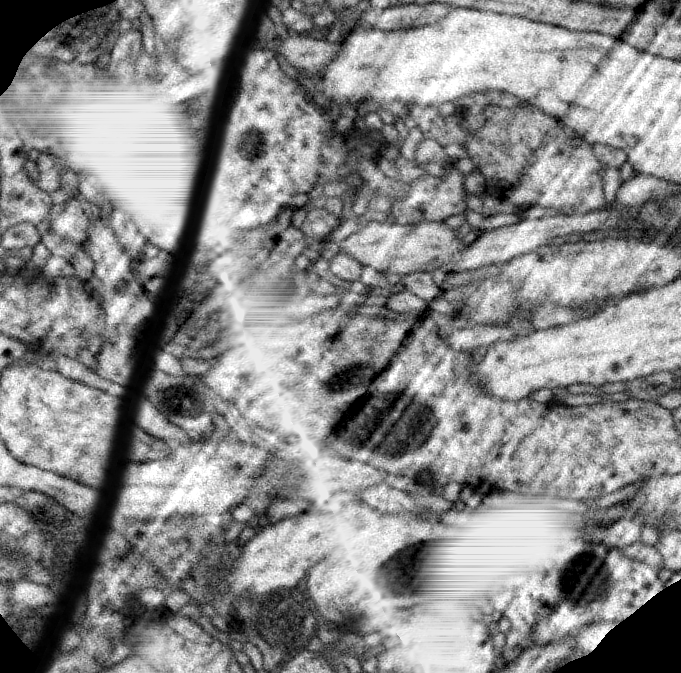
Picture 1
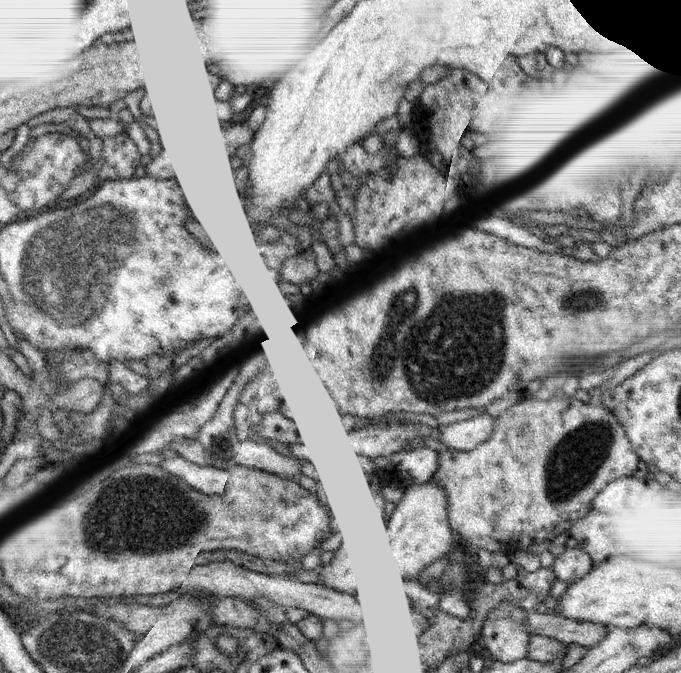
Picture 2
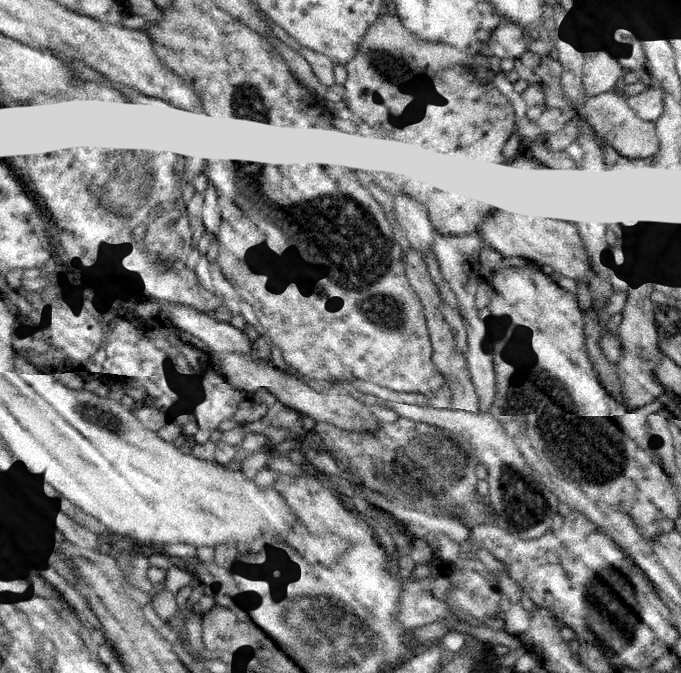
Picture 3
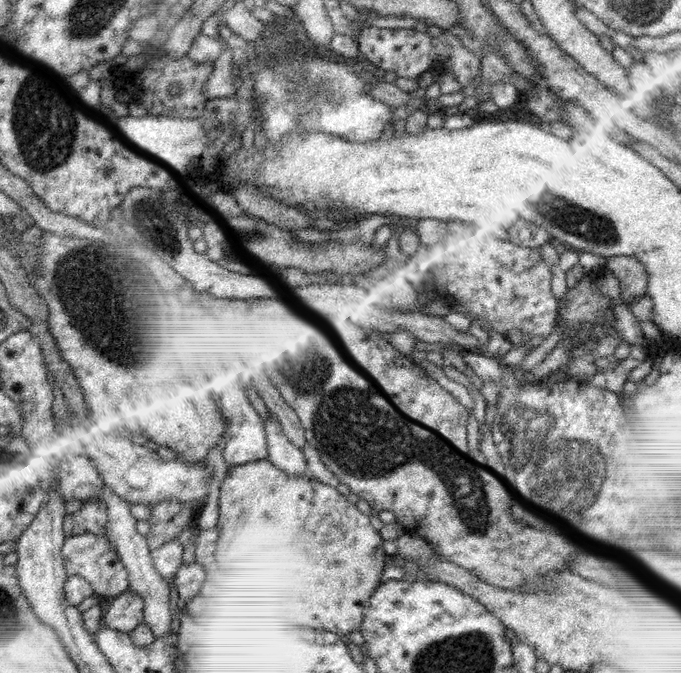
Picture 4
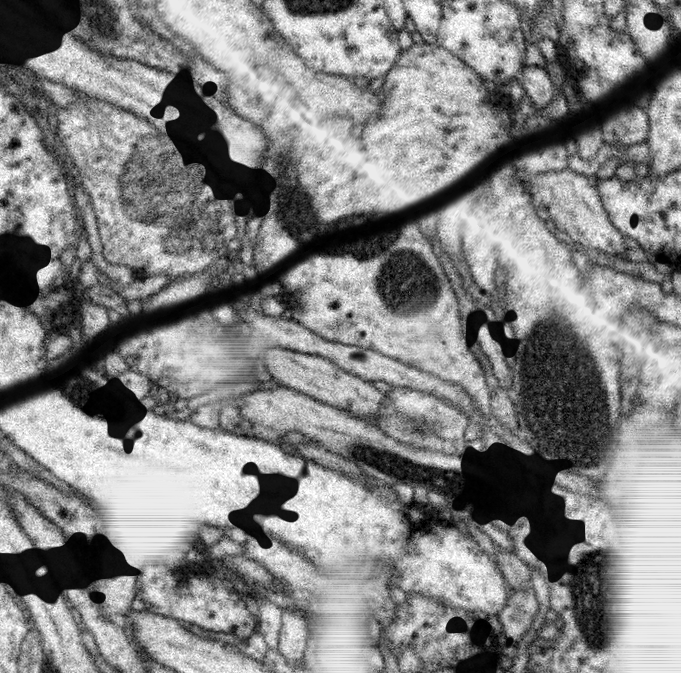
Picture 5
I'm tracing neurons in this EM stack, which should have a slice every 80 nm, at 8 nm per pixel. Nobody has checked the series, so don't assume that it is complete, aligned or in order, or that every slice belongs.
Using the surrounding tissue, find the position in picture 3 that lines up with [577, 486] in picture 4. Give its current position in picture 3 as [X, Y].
[113, 174]

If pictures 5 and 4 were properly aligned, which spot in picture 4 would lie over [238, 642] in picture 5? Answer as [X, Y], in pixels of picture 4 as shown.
[370, 20]

